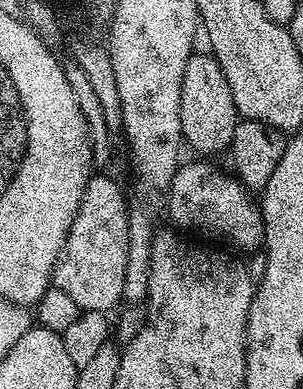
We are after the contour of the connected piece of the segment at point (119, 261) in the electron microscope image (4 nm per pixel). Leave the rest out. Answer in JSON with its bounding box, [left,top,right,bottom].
[51,177,131,312]

